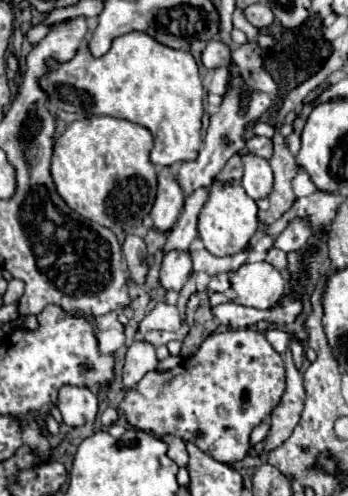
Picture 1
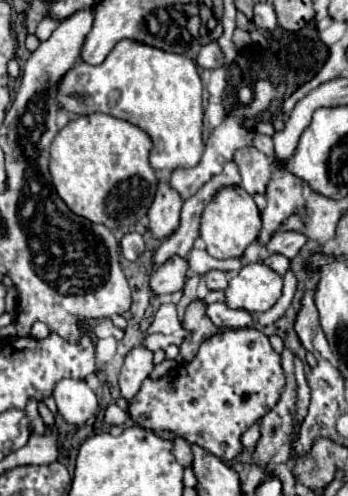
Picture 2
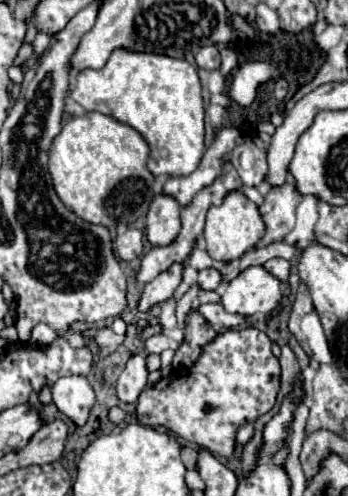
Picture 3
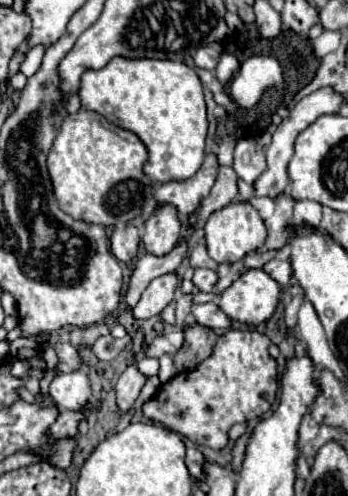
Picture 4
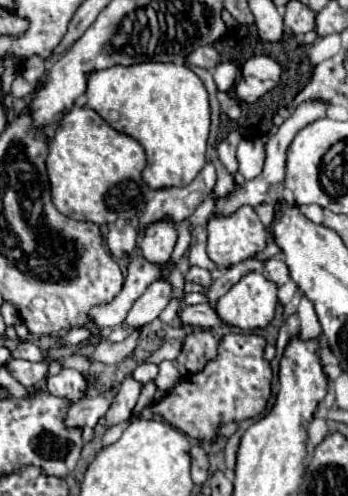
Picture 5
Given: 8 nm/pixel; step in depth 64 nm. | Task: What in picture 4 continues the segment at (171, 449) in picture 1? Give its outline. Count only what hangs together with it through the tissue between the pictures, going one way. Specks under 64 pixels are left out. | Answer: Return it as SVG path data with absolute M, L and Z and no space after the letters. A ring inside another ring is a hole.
M188 448L186 450L186 466L188 466L188 472L190 476L194 478L202 478L202 464L204 464L204 454L198 450L198 448Z

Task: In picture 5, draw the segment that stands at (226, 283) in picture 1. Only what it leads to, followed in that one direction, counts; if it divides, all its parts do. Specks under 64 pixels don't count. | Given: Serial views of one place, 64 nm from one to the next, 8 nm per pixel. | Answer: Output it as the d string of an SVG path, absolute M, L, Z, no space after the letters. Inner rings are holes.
M192 266L190 268L190 272L186 274L186 280L190 280L190 282L196 282L196 284L200 284L202 288L210 288L210 284L212 284L212 276L210 276L210 272L208 270L204 270L204 268L198 268L198 266Z

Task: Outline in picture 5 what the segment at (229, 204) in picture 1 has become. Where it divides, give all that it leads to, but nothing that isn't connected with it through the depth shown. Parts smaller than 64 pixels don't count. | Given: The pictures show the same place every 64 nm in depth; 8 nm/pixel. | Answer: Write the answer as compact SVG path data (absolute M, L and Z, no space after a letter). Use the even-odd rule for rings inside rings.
M240 206L234 214L222 216L214 214L208 220L208 256L220 266L228 268L232 264L238 264L240 260L246 260L248 256L256 256L260 250L266 248L266 228L256 216L252 206Z

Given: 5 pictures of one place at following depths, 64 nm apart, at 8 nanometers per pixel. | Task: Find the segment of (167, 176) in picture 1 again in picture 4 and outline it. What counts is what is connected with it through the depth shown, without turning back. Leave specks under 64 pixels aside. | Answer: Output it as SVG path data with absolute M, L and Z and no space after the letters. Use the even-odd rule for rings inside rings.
M158 204L146 220L142 242L150 254L162 256L170 252L180 240L180 216L172 204Z

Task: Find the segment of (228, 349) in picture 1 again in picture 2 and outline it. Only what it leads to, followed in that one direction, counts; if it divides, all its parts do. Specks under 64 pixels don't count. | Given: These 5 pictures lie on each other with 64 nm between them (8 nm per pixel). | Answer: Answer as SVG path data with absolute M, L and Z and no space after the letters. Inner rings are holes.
M240 328L240 330L224 330L220 334L210 336L200 346L198 354L192 362L180 364L178 368L170 370L168 374L152 380L146 378L138 394L128 402L130 418L152 432L172 432L174 436L184 438L188 444L198 444L206 452L214 454L216 458L230 462L242 452L242 434L264 414L268 414L280 394L284 390L284 372L280 366L280 354L268 342L268 336L256 328Z

